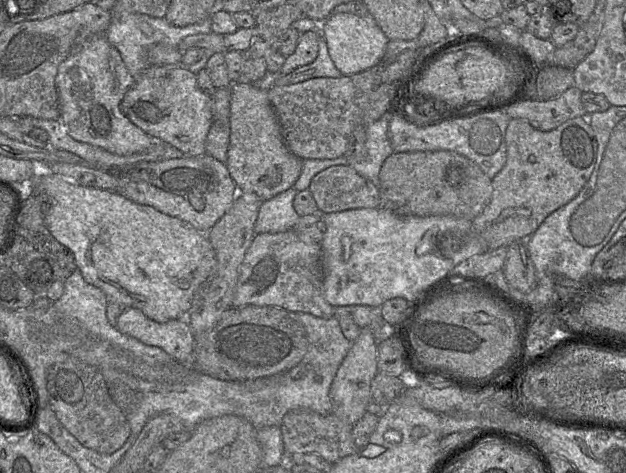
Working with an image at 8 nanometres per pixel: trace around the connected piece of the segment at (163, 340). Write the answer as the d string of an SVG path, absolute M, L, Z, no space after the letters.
M124 307L118 317L116 328L123 334L134 338L143 344L156 346L183 364L190 364L194 351L194 336L189 325L179 319L159 323L148 318L140 309Z

